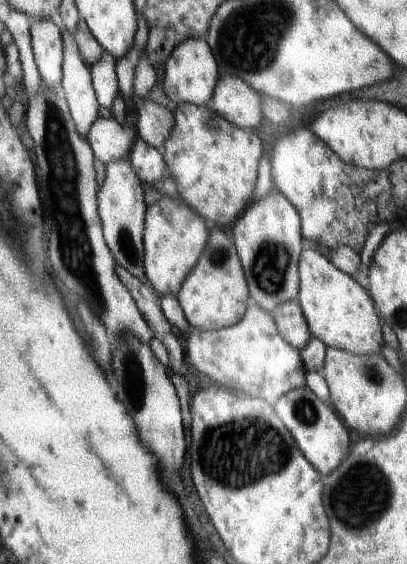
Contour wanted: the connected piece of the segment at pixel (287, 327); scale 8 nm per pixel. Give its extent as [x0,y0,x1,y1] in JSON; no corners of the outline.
[272,303,312,350]

